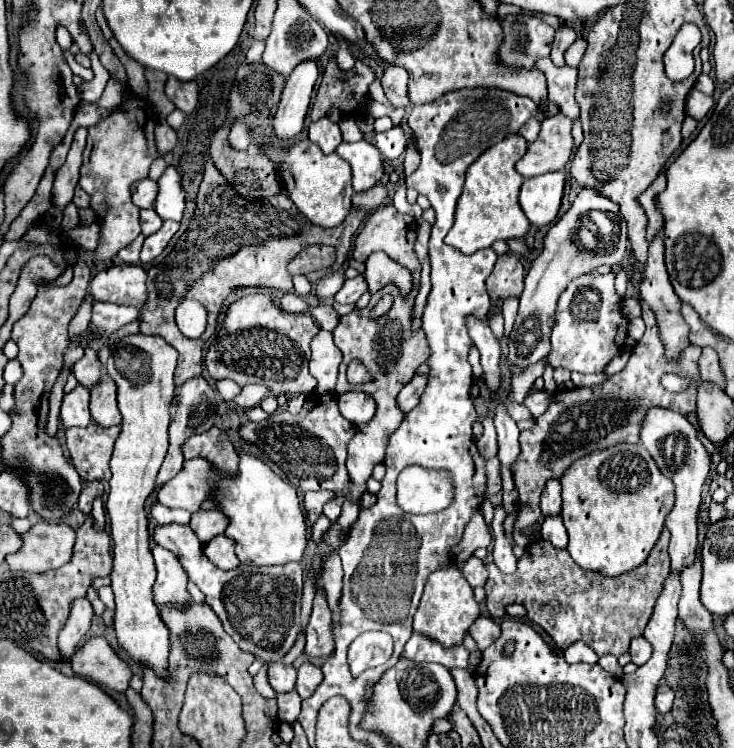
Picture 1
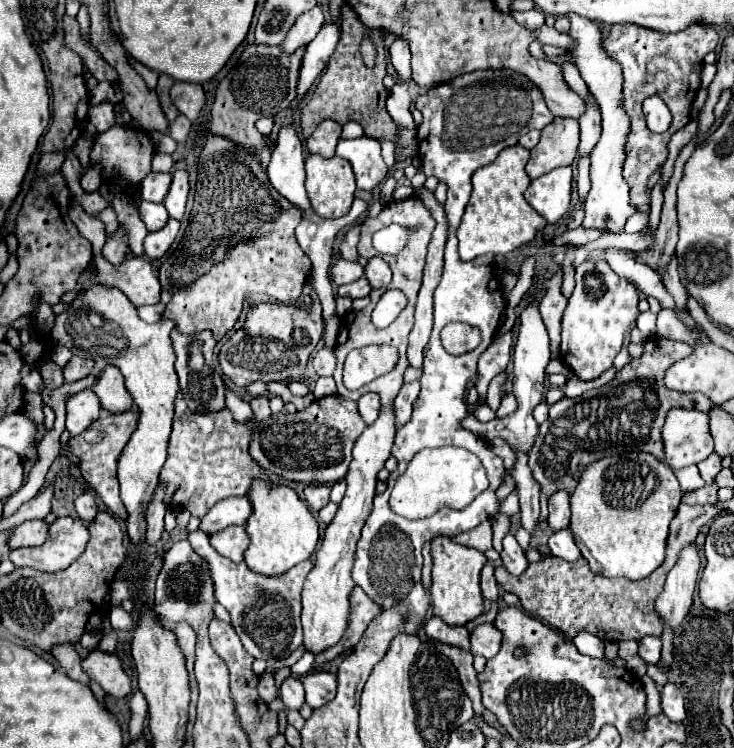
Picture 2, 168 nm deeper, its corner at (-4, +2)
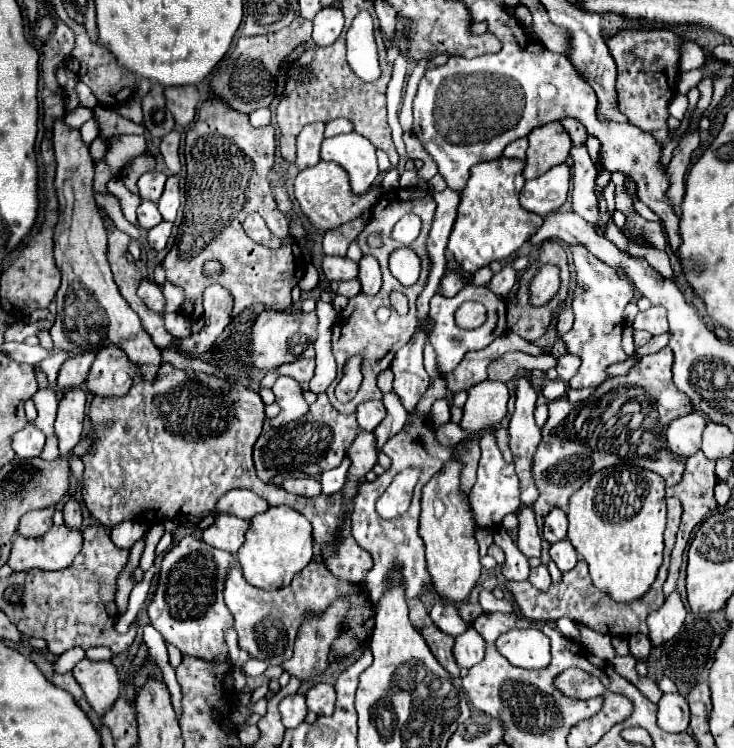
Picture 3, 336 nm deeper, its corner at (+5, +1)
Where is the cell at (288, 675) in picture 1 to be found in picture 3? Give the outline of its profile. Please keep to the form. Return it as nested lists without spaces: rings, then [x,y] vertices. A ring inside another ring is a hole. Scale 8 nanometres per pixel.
[[[303,694],[287,696],[287,698],[279,704],[279,710],[281,710],[281,716],[283,716],[285,728],[297,728],[301,722],[305,722],[305,716],[307,716],[305,696],[303,696]]]

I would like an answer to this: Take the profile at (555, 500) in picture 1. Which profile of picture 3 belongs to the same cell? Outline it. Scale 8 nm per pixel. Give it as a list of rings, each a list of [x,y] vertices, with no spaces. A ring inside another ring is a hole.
[[[553,508],[553,510],[549,512],[549,516],[545,518],[543,538],[545,538],[549,544],[567,540],[567,516],[565,516],[563,510]]]

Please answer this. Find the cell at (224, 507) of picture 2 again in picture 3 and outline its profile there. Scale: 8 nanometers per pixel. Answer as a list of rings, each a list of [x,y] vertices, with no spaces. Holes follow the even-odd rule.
[[[231,490],[217,502],[217,514],[231,512],[243,520],[251,520],[255,514],[265,512],[267,508],[269,502],[251,490]]]

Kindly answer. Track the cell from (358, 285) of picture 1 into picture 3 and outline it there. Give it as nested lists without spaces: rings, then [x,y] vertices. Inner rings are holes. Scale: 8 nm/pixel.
[[[357,278],[353,280],[345,280],[345,282],[331,282],[331,292],[333,294],[343,294],[347,298],[353,298],[361,292],[361,284]]]

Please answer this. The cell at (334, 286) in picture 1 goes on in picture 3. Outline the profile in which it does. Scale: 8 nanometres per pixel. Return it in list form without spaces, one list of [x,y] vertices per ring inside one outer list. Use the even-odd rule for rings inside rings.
[[[323,256],[323,274],[331,280],[351,280],[359,274],[359,264],[349,260],[347,256]]]

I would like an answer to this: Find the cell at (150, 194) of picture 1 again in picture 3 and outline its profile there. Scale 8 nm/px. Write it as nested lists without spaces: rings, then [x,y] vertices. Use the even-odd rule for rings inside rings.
[[[157,170],[145,172],[139,178],[139,196],[143,200],[157,202],[161,198],[163,188],[165,188],[165,180],[167,180],[167,174],[163,174],[163,172],[157,172]]]

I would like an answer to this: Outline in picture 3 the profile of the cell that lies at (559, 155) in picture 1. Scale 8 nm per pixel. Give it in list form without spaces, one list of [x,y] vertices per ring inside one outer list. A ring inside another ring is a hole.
[[[545,124],[543,128],[535,128],[527,140],[527,166],[523,170],[527,180],[545,174],[551,166],[563,164],[571,150],[571,138],[561,124]]]

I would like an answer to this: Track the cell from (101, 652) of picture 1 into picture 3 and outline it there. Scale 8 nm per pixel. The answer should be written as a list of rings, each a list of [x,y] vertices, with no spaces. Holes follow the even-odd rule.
[[[85,658],[73,668],[73,676],[99,716],[103,716],[119,698],[121,680],[111,662],[91,662]]]

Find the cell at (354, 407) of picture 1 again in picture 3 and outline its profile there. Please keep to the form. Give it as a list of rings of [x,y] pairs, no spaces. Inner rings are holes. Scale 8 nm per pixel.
[[[367,400],[357,408],[357,422],[367,432],[373,432],[383,422],[385,416],[387,416],[387,410],[381,400]]]

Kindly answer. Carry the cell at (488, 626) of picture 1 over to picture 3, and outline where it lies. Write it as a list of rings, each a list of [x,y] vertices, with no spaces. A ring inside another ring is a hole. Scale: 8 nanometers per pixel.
[[[467,628],[463,634],[459,634],[455,638],[455,646],[453,646],[453,656],[459,664],[459,668],[471,668],[475,664],[479,664],[483,660],[485,654],[485,644],[483,638],[479,636],[479,632],[475,632],[475,628]]]

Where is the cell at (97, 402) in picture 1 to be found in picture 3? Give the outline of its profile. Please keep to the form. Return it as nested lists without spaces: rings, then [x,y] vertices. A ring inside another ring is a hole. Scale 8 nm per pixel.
[[[105,344],[91,366],[87,388],[101,396],[123,396],[135,376],[135,364],[131,364],[125,350],[117,344]]]

